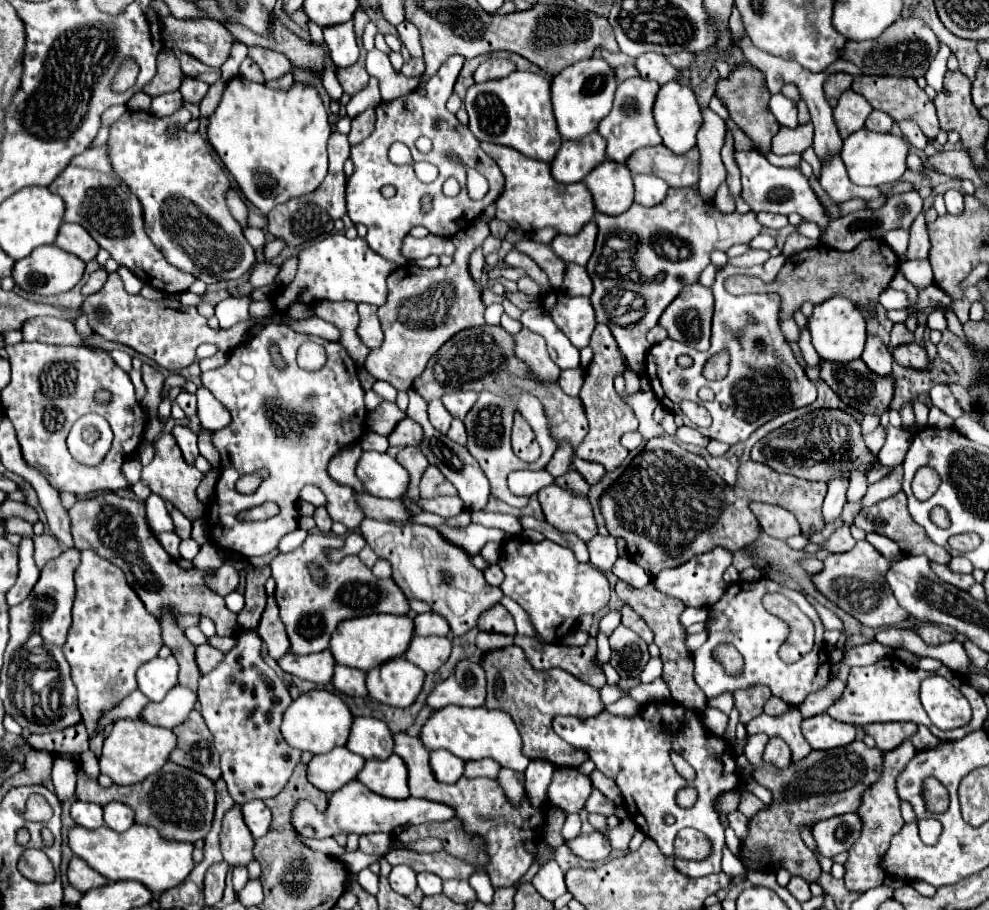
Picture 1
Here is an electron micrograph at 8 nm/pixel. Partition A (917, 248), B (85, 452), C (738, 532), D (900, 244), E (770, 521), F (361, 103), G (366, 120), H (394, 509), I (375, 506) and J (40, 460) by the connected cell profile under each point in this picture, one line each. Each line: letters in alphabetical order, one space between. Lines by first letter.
A
B
C
D
E
F
G
H I
J

